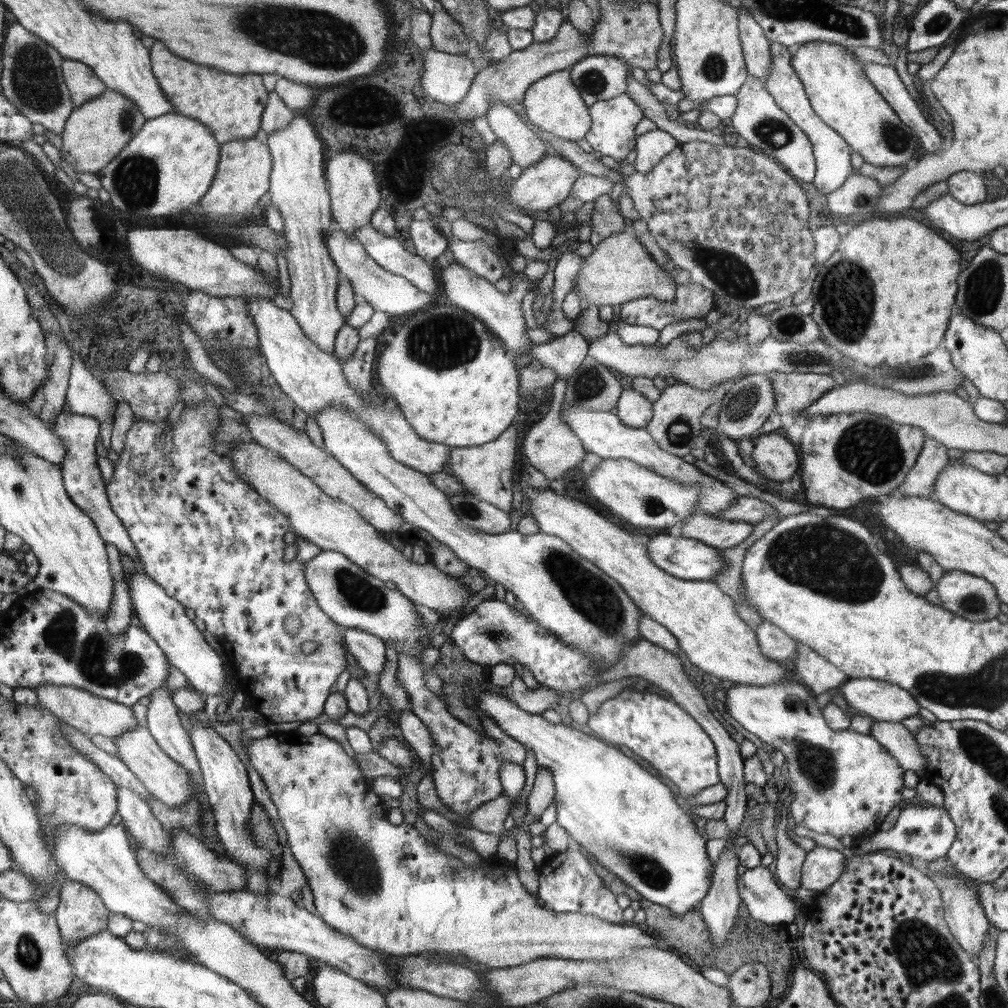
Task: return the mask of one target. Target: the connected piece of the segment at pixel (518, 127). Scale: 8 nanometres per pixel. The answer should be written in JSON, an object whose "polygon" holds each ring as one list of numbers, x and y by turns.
{"polygon":[[490,100,486,118,497,138,506,144,511,160,523,170,547,156,542,139,524,124,511,106]]}

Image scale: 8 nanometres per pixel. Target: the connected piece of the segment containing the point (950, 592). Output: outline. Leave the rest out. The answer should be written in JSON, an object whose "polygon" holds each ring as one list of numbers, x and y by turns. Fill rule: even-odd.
{"polygon":[[948,570,936,581,942,607,966,620,980,622,1000,613,996,589,984,578,961,570]]}

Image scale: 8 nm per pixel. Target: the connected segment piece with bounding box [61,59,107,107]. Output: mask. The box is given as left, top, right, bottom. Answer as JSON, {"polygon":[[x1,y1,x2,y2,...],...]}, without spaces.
{"polygon":[[63,59,61,67,64,82,70,91,75,107,92,100,97,95,104,94,107,86,92,72,92,69,87,64]]}

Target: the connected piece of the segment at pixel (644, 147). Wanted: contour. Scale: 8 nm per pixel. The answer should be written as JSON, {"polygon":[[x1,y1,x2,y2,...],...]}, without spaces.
{"polygon":[[662,129,650,130,635,138,635,150,638,153,634,162,635,169,642,174,650,172,665,158,679,142]]}

